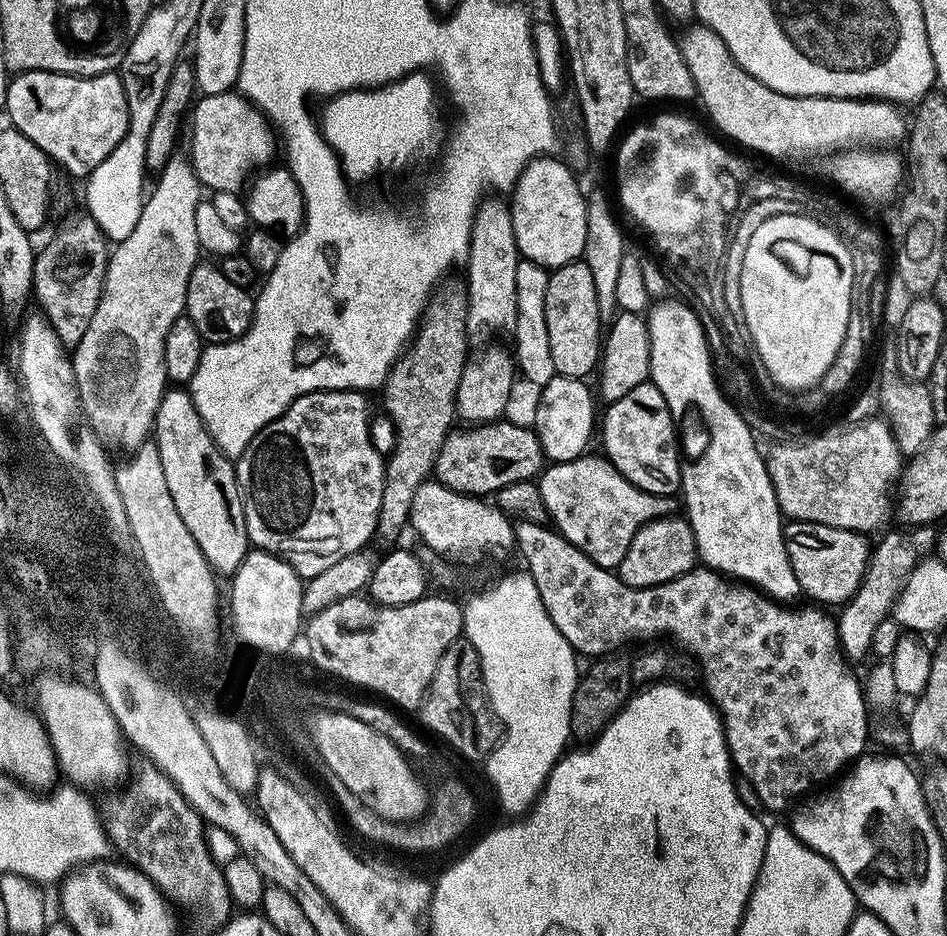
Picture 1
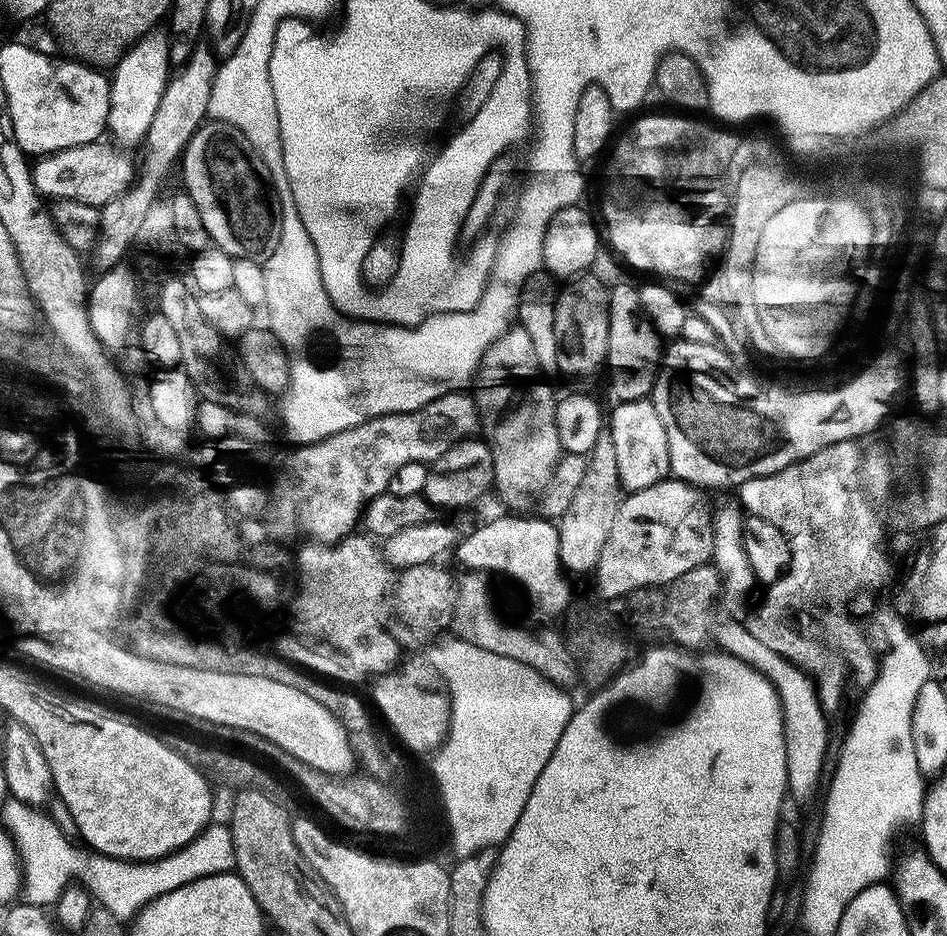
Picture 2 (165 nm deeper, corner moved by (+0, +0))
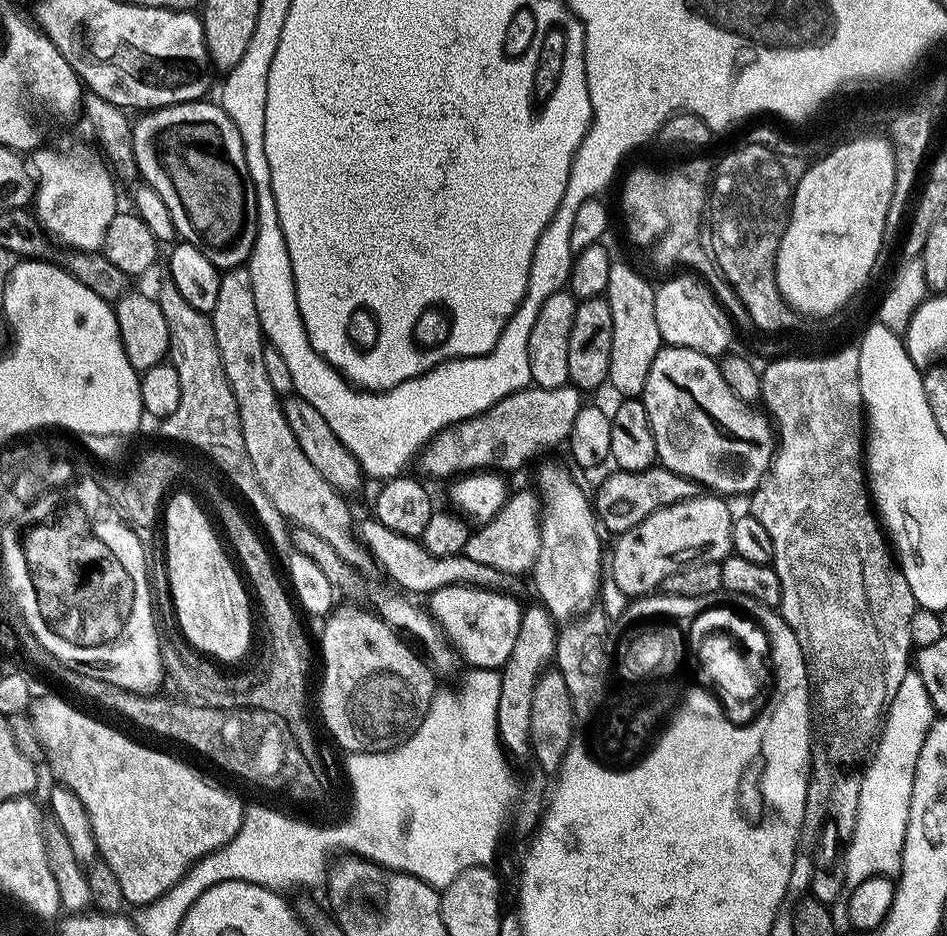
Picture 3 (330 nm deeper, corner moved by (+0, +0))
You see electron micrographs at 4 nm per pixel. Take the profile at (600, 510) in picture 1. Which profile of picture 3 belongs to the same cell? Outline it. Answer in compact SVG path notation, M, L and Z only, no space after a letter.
M369 518L364 525L359 525L358 536L371 559L384 567L384 572L405 593L413 597L431 597L433 592L443 588L453 588L455 584L463 584L473 588L503 589L506 583L504 573L494 570L490 566L478 566L478 562L470 562L463 554L458 556L435 556L424 549L419 539L412 539L400 533L394 533L380 524L375 518Z

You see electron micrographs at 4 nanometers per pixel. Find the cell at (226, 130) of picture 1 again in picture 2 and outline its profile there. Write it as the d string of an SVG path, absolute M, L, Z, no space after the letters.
M97 142L37 159L31 169L36 191L41 197L49 201L52 199L52 202L69 200L91 208L105 208L110 202L114 202L114 198L133 187L138 175L137 161L123 156L119 152L121 149L116 148L107 148L104 142Z

